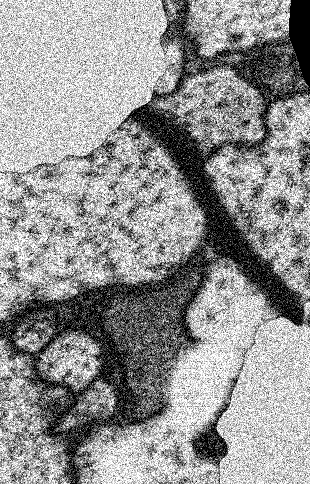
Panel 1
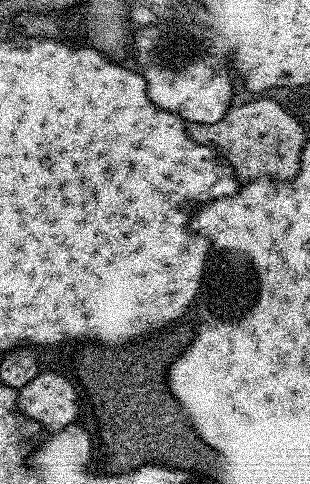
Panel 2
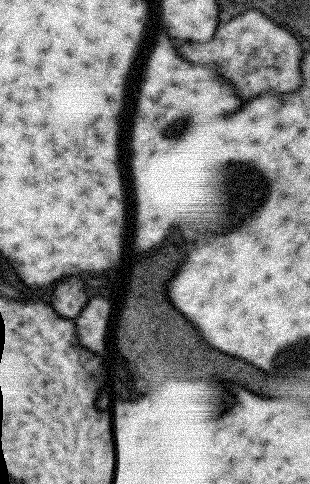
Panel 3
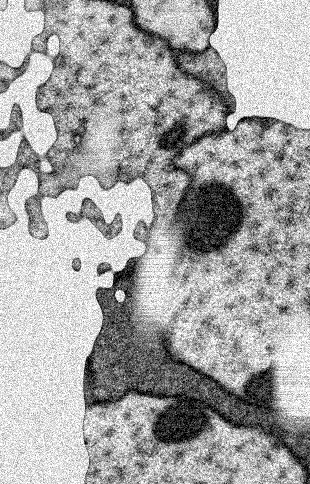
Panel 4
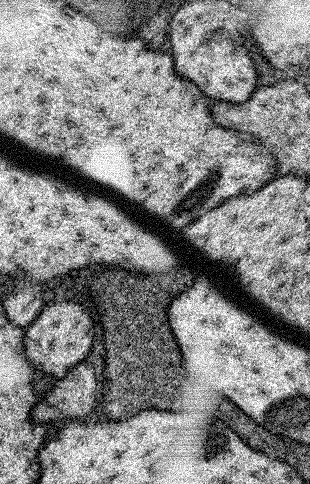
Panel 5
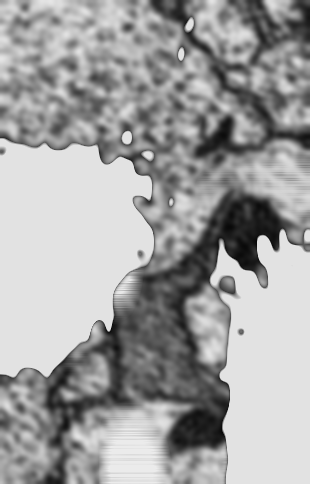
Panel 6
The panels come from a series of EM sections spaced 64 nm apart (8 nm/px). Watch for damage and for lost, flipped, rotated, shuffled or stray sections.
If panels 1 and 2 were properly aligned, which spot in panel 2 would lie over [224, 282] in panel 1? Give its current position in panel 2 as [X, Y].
[212, 344]

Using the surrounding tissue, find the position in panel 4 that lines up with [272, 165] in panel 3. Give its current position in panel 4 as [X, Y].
[247, 190]

